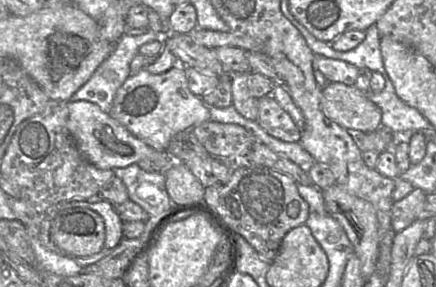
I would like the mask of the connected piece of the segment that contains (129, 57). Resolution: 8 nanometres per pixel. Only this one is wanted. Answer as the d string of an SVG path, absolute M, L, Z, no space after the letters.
M149 27L137 29L127 28L127 32L116 42L112 53L100 64L89 81L73 94L69 101L89 101L97 104L103 112L109 114L117 90L131 75L130 63L139 53L139 48L143 44L154 40L161 41L162 37L164 37L163 34L158 34L152 31Z

